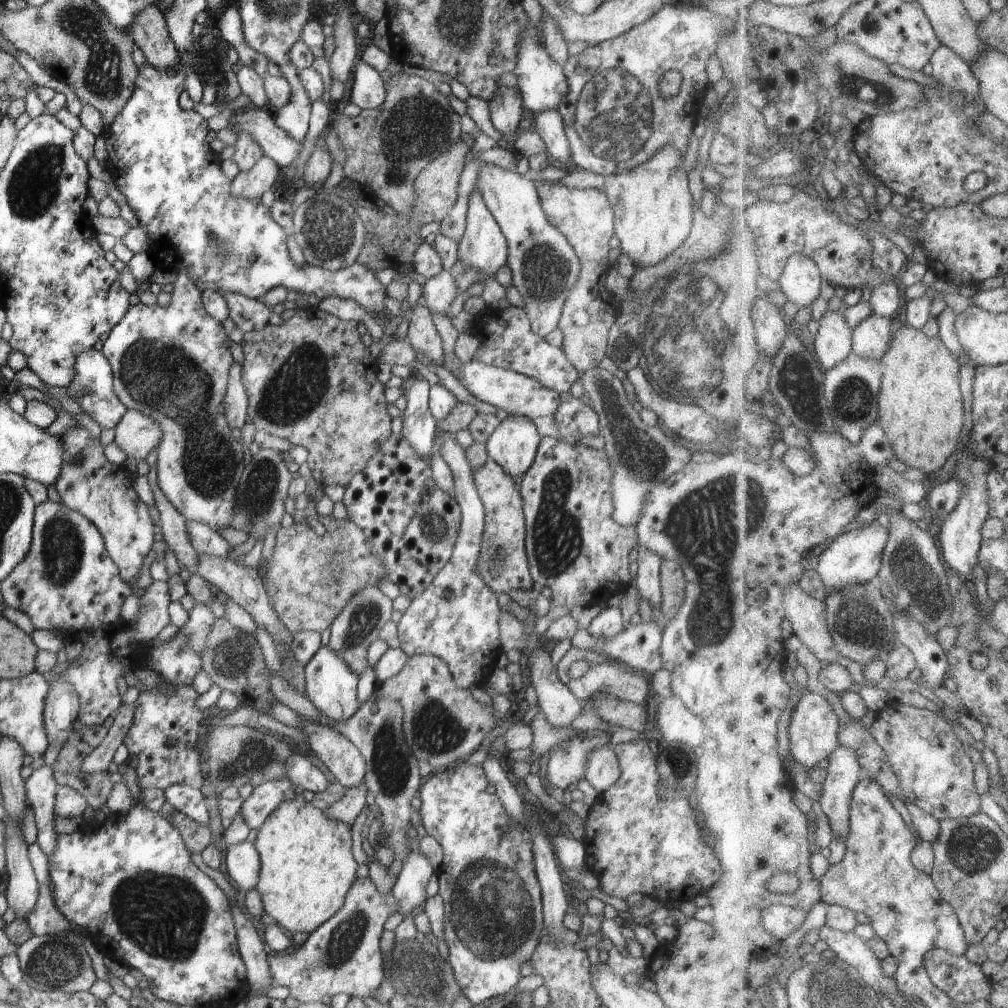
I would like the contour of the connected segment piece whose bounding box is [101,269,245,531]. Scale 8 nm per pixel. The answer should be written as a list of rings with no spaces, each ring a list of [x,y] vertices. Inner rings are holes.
[[[187,271],[178,272],[173,284],[171,301],[165,307],[141,302],[130,305],[122,320],[109,332],[101,351],[111,364],[113,389],[120,402],[127,409],[149,416],[162,429],[163,437],[156,448],[160,490],[188,521],[201,522],[218,531],[231,526],[237,484],[245,467],[242,441],[232,436],[232,429],[224,416],[223,398],[230,369],[235,363],[230,353],[232,341],[222,323],[205,311],[202,292]]]

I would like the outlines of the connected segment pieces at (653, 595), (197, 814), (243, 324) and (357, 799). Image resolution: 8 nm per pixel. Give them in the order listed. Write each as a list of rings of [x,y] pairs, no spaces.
[[[640,548],[637,563],[638,571],[634,578],[635,587],[639,596],[646,598],[652,606],[661,604],[662,591],[660,580],[660,567],[663,558],[654,551]]]
[[[177,784],[164,790],[164,796],[166,802],[170,803],[178,812],[185,814],[198,824],[209,825],[205,796],[202,795],[200,789]]]
[[[226,293],[223,296],[229,308],[229,316],[243,332],[261,331],[268,326],[271,309],[260,298],[249,299],[241,294]]]
[[[362,782],[347,789],[338,802],[325,805],[323,810],[331,819],[352,824],[360,814],[360,810],[366,806],[366,794],[368,794],[367,785]]]

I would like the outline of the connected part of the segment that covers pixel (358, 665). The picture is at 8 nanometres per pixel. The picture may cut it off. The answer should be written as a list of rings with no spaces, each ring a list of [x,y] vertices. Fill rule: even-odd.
[[[368,585],[357,592],[343,608],[343,611],[330,625],[330,639],[327,647],[337,653],[358,676],[369,666],[368,647],[379,638],[381,628],[391,620],[392,600],[390,600],[378,587]]]

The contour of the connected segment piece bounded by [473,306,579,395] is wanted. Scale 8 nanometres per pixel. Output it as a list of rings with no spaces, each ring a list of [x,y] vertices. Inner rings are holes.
[[[521,307],[492,310],[488,322],[482,328],[480,339],[479,347],[473,356],[474,361],[535,378],[540,384],[559,392],[560,395],[568,394],[572,385],[579,380],[579,372],[566,358],[562,348],[552,346],[545,337],[533,331],[527,312]]]

